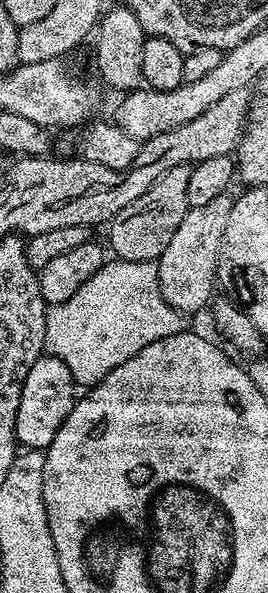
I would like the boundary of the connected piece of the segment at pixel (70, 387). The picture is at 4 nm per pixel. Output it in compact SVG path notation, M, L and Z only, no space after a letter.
M52 355L41 356L31 367L21 392L20 415L17 417L18 442L29 451L48 450L78 400L79 389L67 362Z

